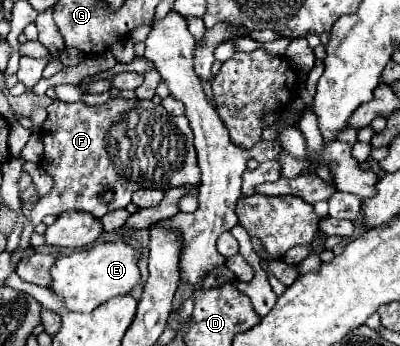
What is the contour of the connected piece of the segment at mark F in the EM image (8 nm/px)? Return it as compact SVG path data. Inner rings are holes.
M115 98L101 106L87 106L83 102L67 104L61 100L53 100L53 104L47 106L47 114L49 116L41 128L41 140L45 144L41 166L45 172L53 176L55 184L53 190L33 206L31 210L33 226L39 224L47 214L59 216L67 210L81 210L101 218L111 210L125 208L131 202L131 194L139 188L169 190L175 186L201 182L189 120L185 116L171 116L161 104L133 98L133 128L131 128L131 118L125 112L125 104Z

